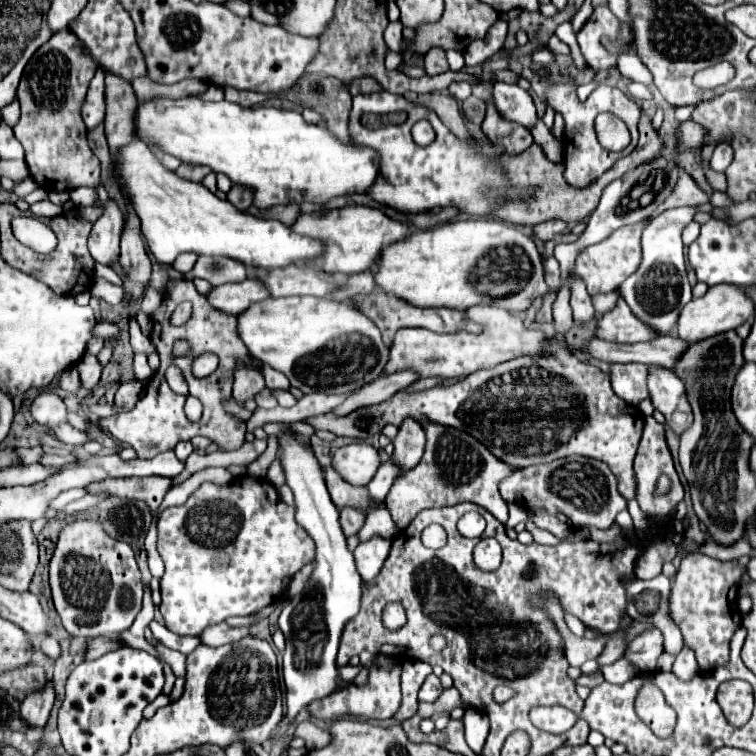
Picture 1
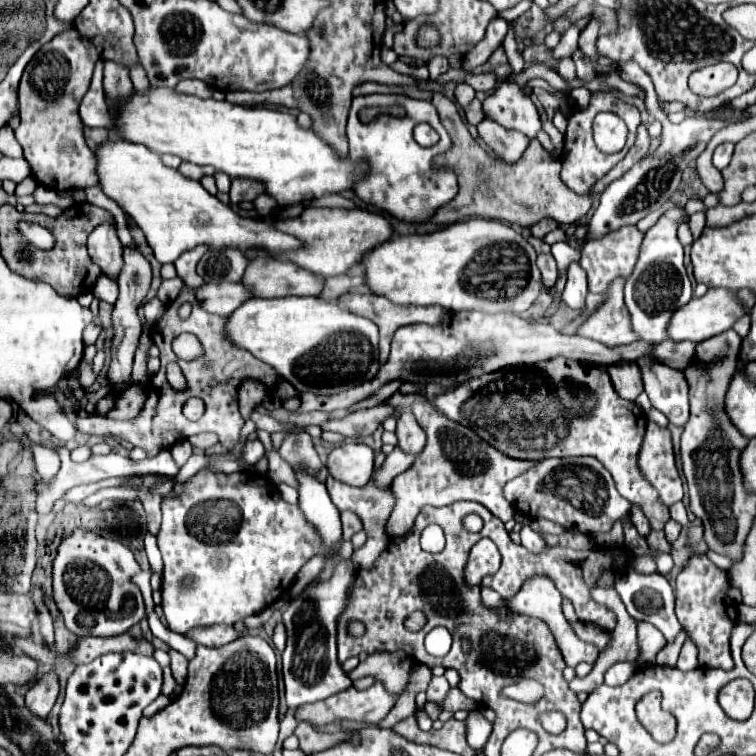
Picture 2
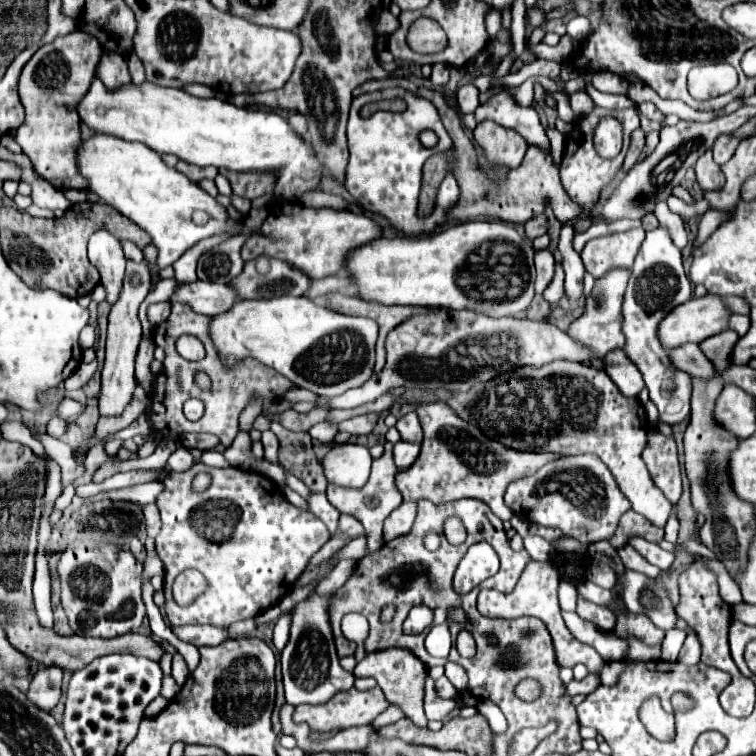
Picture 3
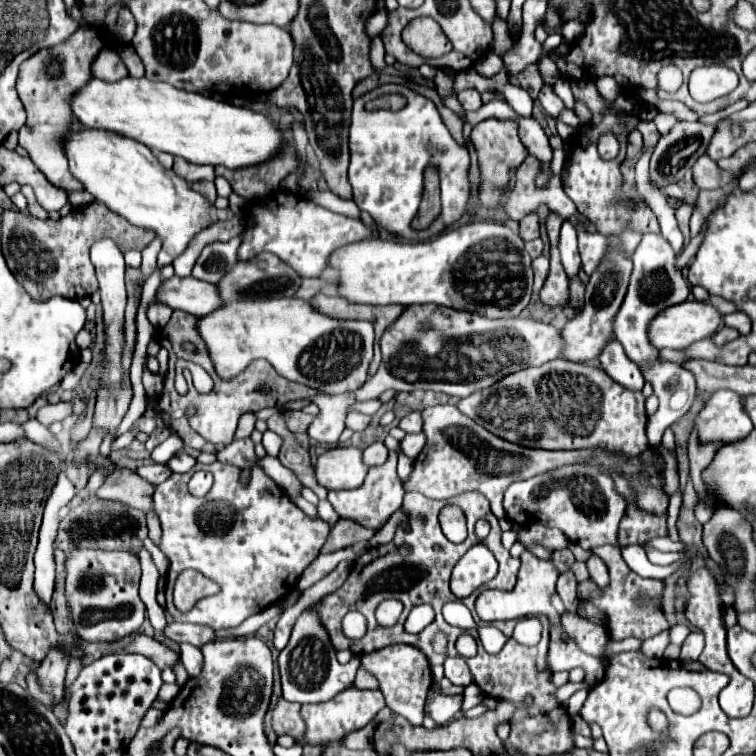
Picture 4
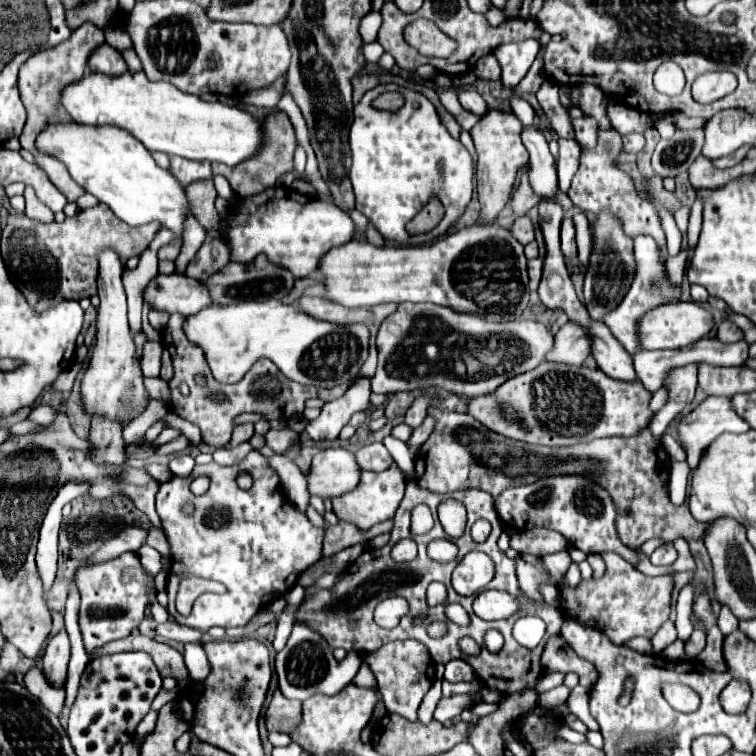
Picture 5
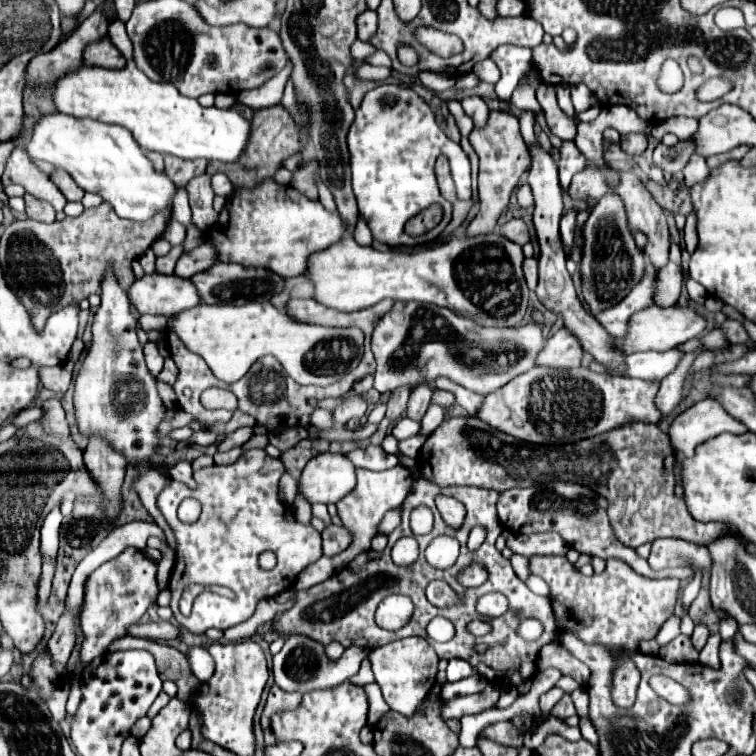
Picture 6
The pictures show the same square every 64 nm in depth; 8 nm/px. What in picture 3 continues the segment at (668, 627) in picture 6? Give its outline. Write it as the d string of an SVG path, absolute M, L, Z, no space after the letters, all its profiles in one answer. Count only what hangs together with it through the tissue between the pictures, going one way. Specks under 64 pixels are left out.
M628 636L626 640L628 640L628 650L626 650L624 658L628 658L628 660L658 660L660 646L650 648L650 646L646 646L644 642L640 642L634 636Z

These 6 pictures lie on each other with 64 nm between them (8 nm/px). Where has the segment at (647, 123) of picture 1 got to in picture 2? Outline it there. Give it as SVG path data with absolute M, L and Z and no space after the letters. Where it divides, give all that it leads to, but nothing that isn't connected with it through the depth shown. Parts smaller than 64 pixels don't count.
M408 90L410 96L414 98L422 98L434 104L434 108L438 110L438 116L444 124L444 128L448 130L454 146L448 152L448 164L456 168L456 172L460 174L460 182L462 182L462 192L460 192L460 220L470 218L470 216L482 216L482 218L492 218L492 220L502 220L502 222L510 222L510 224L518 224L524 228L530 228L532 224L540 222L542 218L554 218L560 224L574 224L578 222L582 216L588 214L588 210L592 208L594 198L616 178L620 178L632 164L640 162L650 148L650 134L648 128L644 124L638 126L638 138L636 144L630 148L630 152L626 154L626 158L622 162L618 162L602 180L598 180L598 184L594 186L594 190L588 196L578 196L576 192L572 192L560 178L560 162L552 160L548 156L548 152L540 146L538 140L532 140L530 146L526 148L524 156L508 166L504 160L496 160L492 158L480 144L471 136L458 112L458 106L446 98L442 92L432 92L432 90Z

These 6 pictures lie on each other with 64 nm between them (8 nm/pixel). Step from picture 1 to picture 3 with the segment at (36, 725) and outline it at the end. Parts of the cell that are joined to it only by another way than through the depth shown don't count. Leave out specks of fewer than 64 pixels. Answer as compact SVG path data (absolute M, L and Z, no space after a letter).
M54 666L42 668L34 674L26 696L40 710L50 712L60 700L62 694L60 686L62 686L62 668L54 668Z

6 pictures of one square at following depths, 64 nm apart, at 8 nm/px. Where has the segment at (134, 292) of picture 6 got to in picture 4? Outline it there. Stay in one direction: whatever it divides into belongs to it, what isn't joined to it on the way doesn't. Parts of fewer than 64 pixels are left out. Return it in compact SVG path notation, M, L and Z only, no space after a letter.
M178 276L164 280L156 292L156 298L174 310L184 310L198 318L212 314L224 304L218 286L204 280Z

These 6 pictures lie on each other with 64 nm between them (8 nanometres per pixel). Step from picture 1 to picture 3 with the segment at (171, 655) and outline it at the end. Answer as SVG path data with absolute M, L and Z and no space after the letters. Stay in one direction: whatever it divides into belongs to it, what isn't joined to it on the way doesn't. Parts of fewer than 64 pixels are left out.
M174 654L174 660L172 660L172 676L176 680L178 686L182 686L186 682L186 676L188 676L188 666L184 662L184 658L180 654Z

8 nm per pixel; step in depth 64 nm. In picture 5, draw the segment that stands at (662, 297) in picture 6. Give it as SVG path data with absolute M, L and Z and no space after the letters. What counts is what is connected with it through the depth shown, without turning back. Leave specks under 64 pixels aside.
M686 250L680 252L680 254L674 256L674 258L668 258L668 262L666 262L666 266L668 266L668 270L670 270L670 278L674 278L674 282L678 282L678 284L680 284L682 278L684 278L686 262L688 262L688 254L686 254Z

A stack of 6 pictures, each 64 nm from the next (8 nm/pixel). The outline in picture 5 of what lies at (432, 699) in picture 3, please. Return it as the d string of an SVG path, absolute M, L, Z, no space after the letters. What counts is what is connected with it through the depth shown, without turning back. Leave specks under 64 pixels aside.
M461 694L450 696L450 698L440 698L438 706L436 706L436 712L434 712L434 718L438 722L446 722L446 720L452 720L456 716L462 714L464 706L470 704L470 694Z

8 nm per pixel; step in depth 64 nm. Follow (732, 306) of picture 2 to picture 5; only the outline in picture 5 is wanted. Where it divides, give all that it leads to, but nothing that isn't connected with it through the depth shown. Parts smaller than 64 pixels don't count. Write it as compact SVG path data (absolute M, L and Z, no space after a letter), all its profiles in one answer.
M694 300L690 302L674 302L670 306L660 306L658 310L652 310L642 318L640 322L640 342L644 350L658 350L658 348L682 348L688 346L700 338L706 338L712 334L714 318L712 312Z

